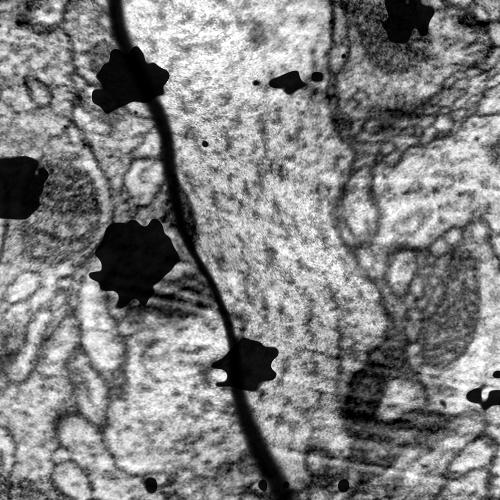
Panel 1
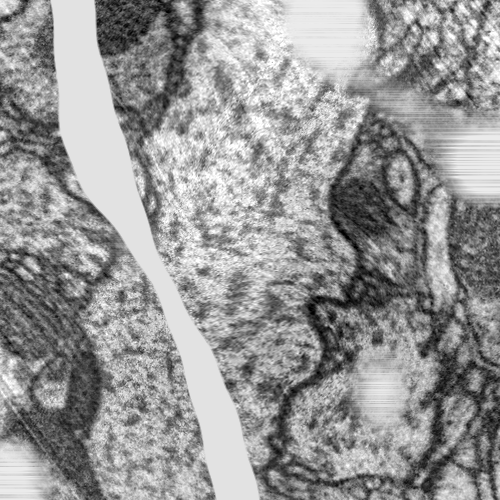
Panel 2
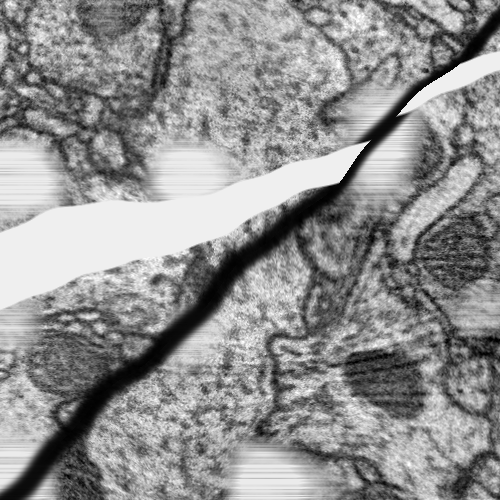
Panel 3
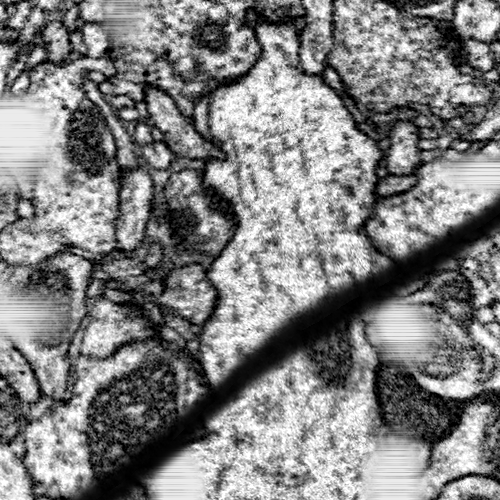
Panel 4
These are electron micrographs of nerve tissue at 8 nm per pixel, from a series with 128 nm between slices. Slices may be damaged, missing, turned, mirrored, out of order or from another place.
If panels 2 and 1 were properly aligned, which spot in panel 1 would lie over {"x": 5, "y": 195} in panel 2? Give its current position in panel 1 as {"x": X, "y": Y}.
{"x": 435, "y": 177}

